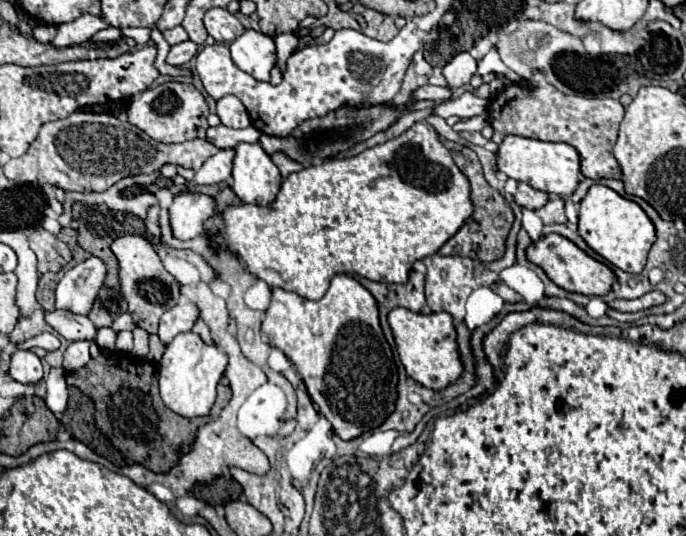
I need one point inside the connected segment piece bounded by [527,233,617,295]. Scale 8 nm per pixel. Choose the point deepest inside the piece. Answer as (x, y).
(566, 265)

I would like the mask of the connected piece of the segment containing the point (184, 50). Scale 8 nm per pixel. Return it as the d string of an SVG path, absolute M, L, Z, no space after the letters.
M185 41L185 43L179 43L179 45L173 45L169 55L167 55L167 63L169 65L175 65L175 67L181 67L185 65L193 55L197 53L197 45L193 41Z

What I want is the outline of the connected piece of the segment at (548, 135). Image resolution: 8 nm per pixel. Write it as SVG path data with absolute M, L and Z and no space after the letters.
M509 85L491 99L489 121L495 129L493 141L503 143L507 135L519 135L539 141L561 141L573 145L581 155L581 173L589 179L621 179L621 167L613 157L619 123L623 119L623 105L610 97L565 95L553 85L525 91L521 85Z

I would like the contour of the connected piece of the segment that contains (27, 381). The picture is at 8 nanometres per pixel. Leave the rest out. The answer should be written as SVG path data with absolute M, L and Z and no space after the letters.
M17 349L11 355L11 363L9 363L9 375L23 383L23 385L37 385L43 379L43 365L41 359L33 353L33 351L23 351Z

